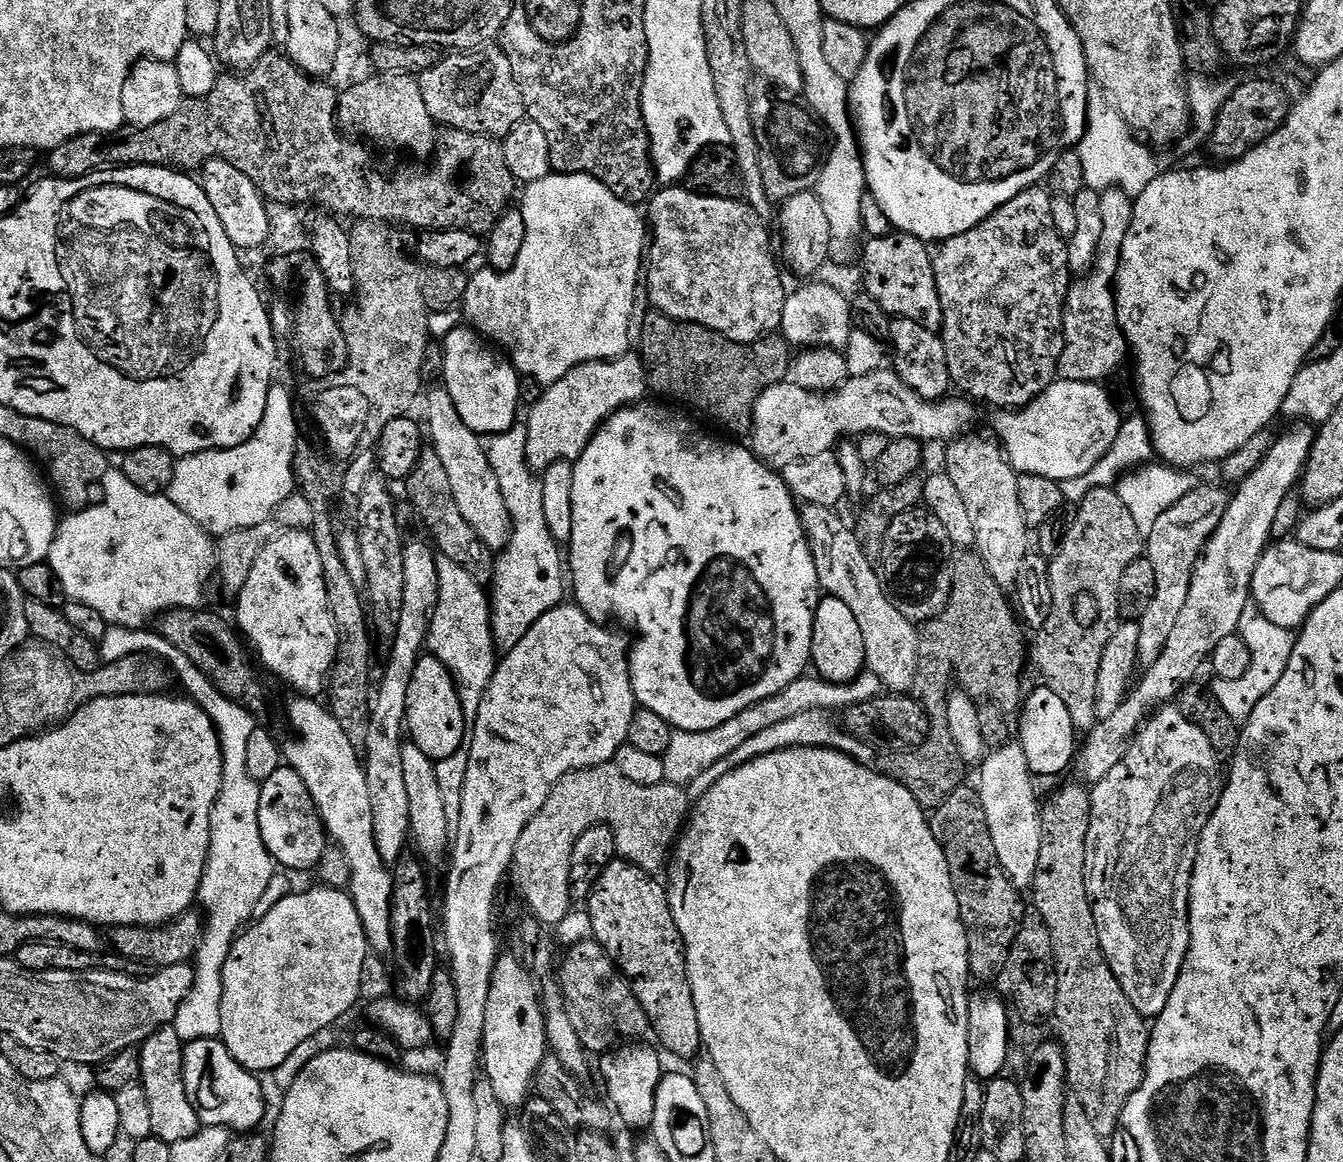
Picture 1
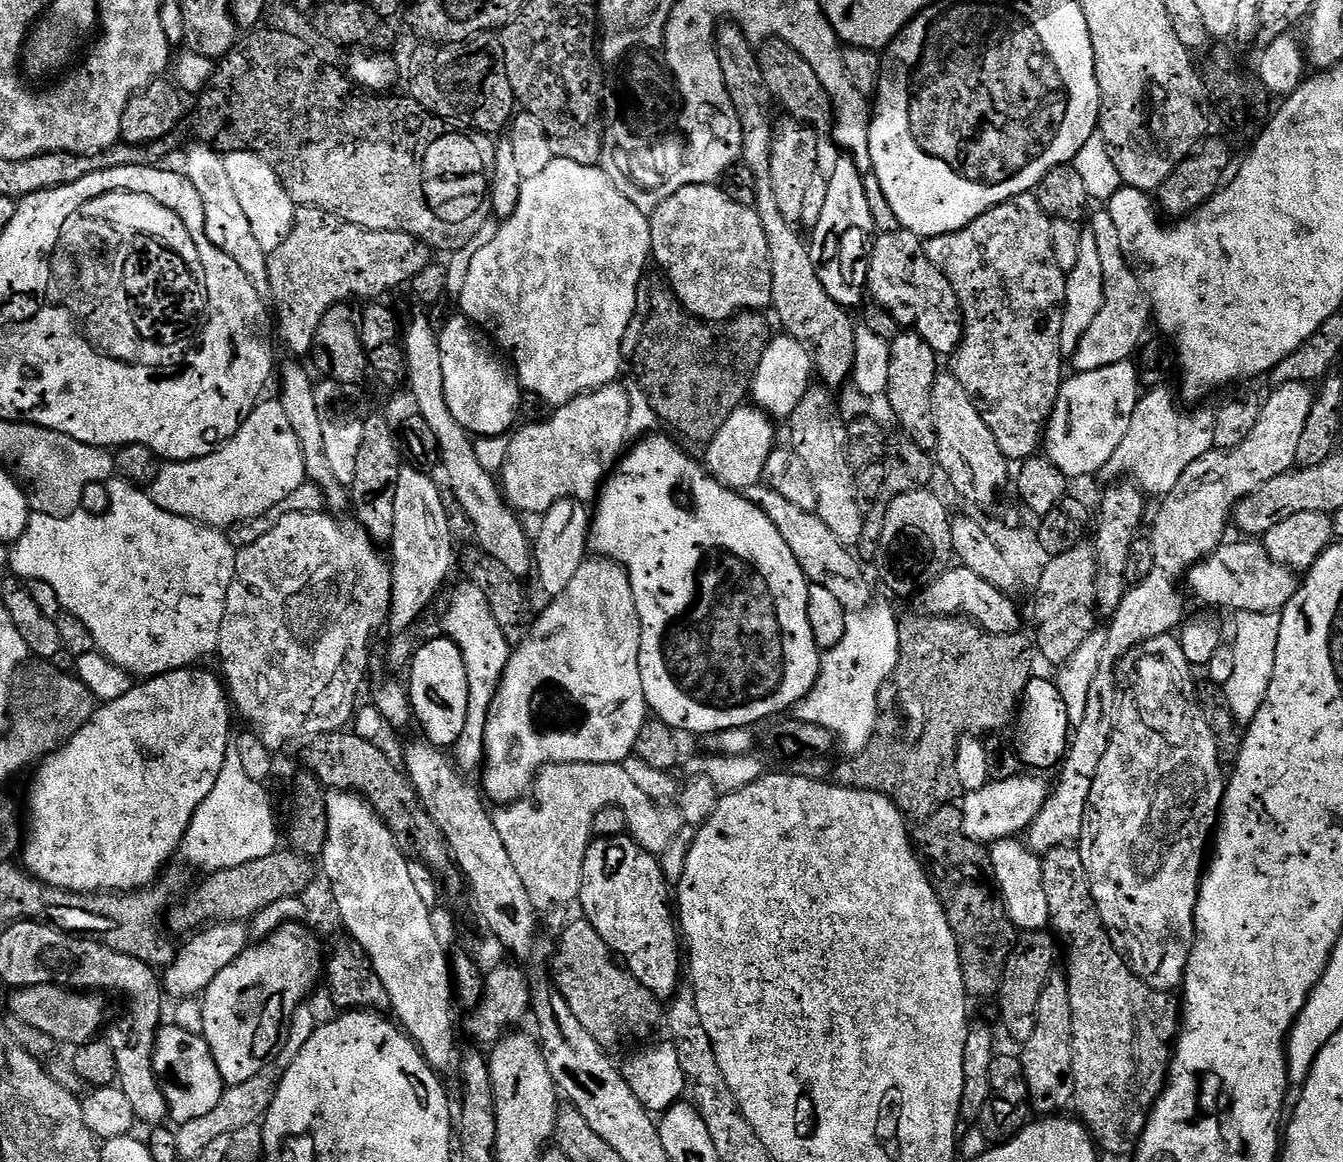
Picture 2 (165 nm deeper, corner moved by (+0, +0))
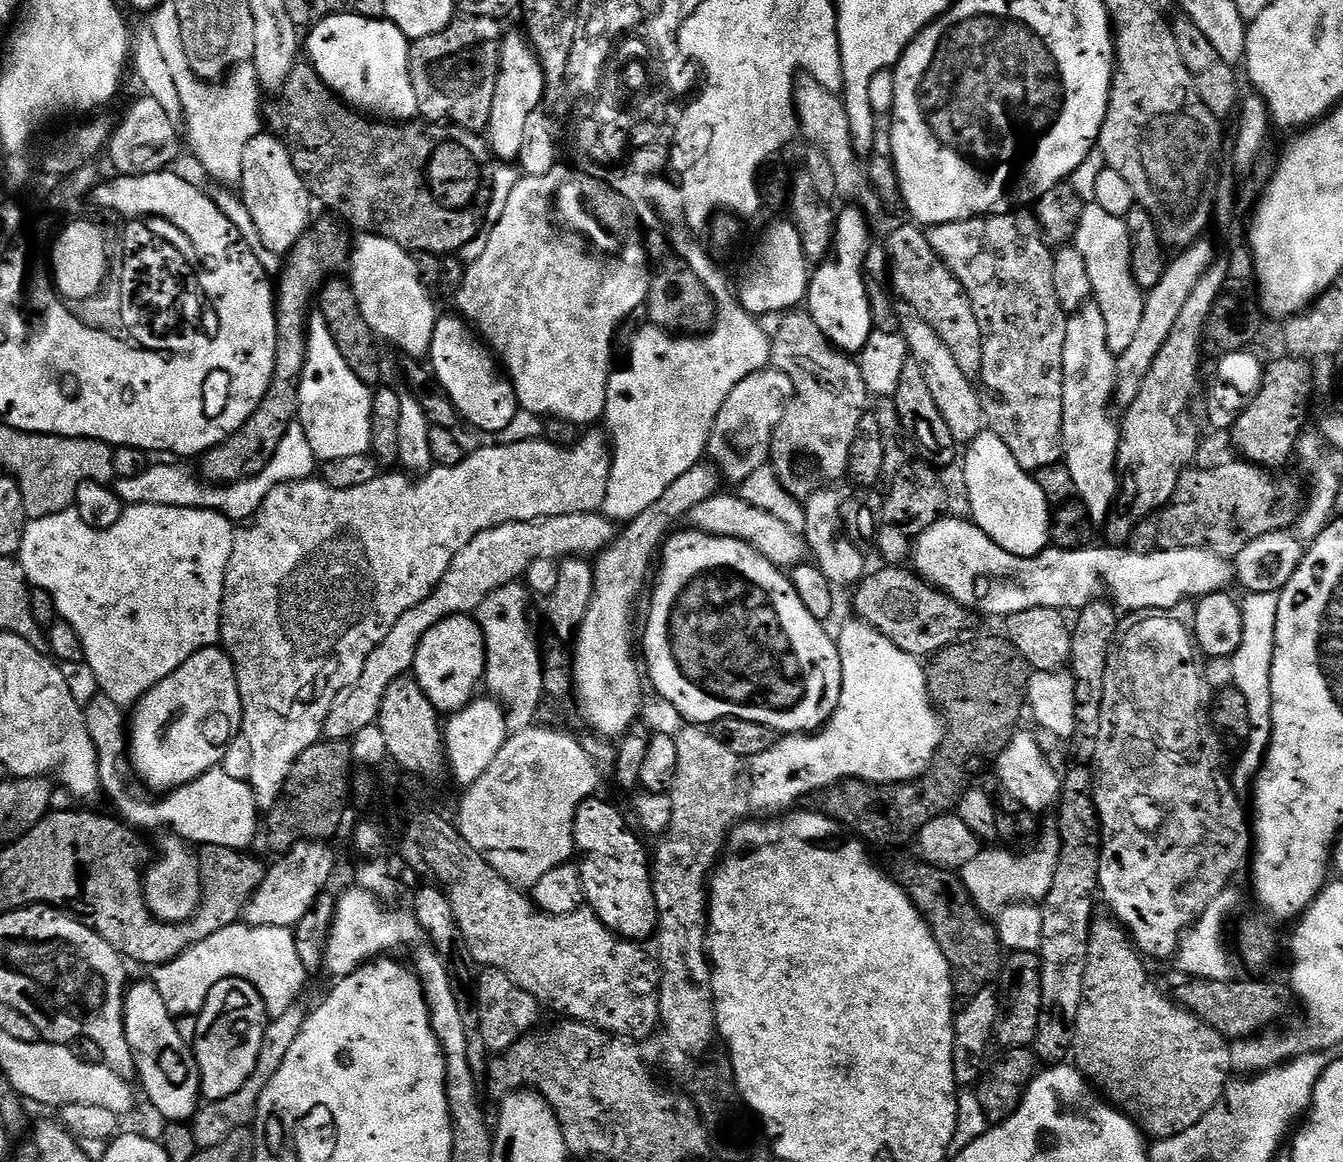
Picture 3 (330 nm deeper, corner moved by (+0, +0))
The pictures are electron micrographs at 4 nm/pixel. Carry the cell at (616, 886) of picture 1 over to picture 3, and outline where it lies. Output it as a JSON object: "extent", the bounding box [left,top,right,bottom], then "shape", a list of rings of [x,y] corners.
{"extent":[572,798,658,942],"shape":[[[601,798],[582,802],[576,811],[576,820],[572,823],[572,839],[577,853],[584,857],[578,860],[581,886],[584,888],[587,907],[596,913],[596,917],[617,936],[633,942],[644,942],[644,939],[655,933],[658,923],[656,899],[652,893],[652,873],[649,868],[650,856],[644,853],[640,840],[628,829],[624,816],[612,804]]]}

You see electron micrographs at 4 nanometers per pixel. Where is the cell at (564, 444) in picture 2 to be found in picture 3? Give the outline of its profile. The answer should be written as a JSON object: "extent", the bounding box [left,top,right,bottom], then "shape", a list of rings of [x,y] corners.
{"extent":[220,432,610,810],"shape":[[[592,432],[589,436],[582,437],[573,448],[559,448],[558,445],[547,444],[544,440],[520,440],[517,444],[496,444],[493,448],[480,448],[477,452],[469,451],[464,460],[453,468],[433,467],[419,477],[421,480],[414,480],[418,478],[408,474],[399,474],[400,476],[378,474],[370,482],[366,482],[366,486],[354,486],[354,490],[338,490],[328,487],[323,479],[309,478],[296,480],[293,484],[280,484],[274,490],[270,490],[270,494],[266,494],[260,509],[250,523],[236,532],[230,562],[226,566],[224,575],[224,609],[220,615],[220,644],[231,658],[232,665],[236,667],[236,681],[244,711],[242,734],[246,742],[250,742],[250,774],[247,783],[261,809],[271,810],[274,807],[298,754],[313,747],[319,741],[316,739],[321,739],[324,719],[331,710],[335,696],[340,692],[348,692],[356,683],[366,658],[386,638],[394,622],[398,622],[398,618],[402,618],[406,610],[418,606],[418,602],[422,602],[440,585],[440,579],[448,573],[448,567],[454,562],[454,558],[468,543],[478,538],[478,534],[503,524],[535,522],[562,514],[595,512],[603,509],[608,489],[610,444],[603,435],[601,436]]]}

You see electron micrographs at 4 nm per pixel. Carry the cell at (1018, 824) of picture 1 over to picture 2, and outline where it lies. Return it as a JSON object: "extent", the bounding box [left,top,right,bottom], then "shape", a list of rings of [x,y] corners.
{"extent":[989,838,1049,932],"shape":[[[1006,838],[991,845],[989,856],[995,872],[996,885],[1007,906],[1008,917],[1022,932],[1043,931],[1049,927],[1049,899],[1046,897],[1041,857],[1016,838]]]}

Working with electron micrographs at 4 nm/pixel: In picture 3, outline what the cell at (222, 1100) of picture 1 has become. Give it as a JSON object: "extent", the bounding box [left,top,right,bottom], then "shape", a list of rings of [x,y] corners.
{"extent":[124,983,201,1122],"shape":[[[133,983],[130,988],[130,998],[124,1001],[124,1026],[128,1036],[129,1046],[136,1059],[136,1075],[138,1083],[144,1087],[146,1100],[158,1108],[168,1122],[188,1122],[198,1111],[196,1096],[201,1095],[200,1069],[196,1067],[196,1058],[189,1041],[176,1033],[176,1020],[169,1015],[168,1007],[162,1002],[155,983]]]}

